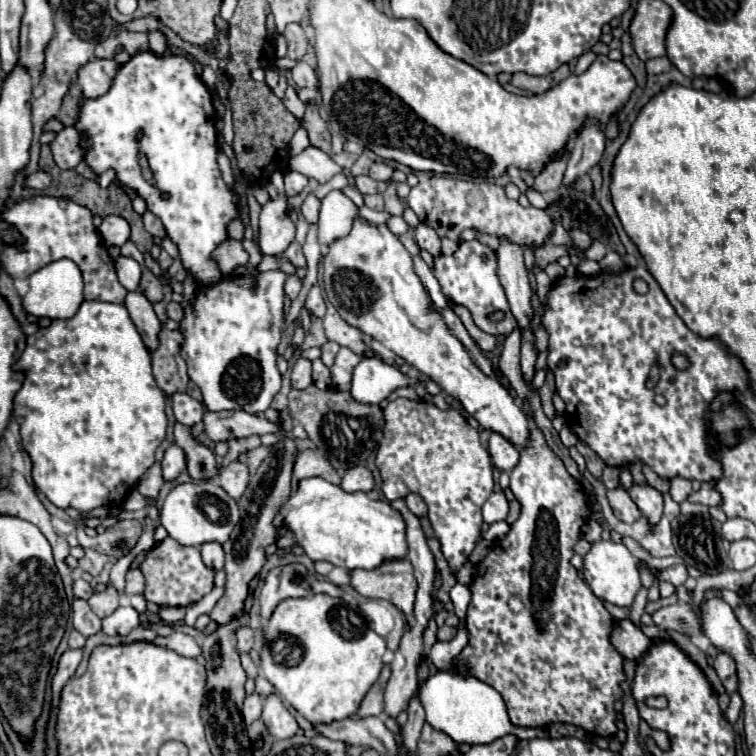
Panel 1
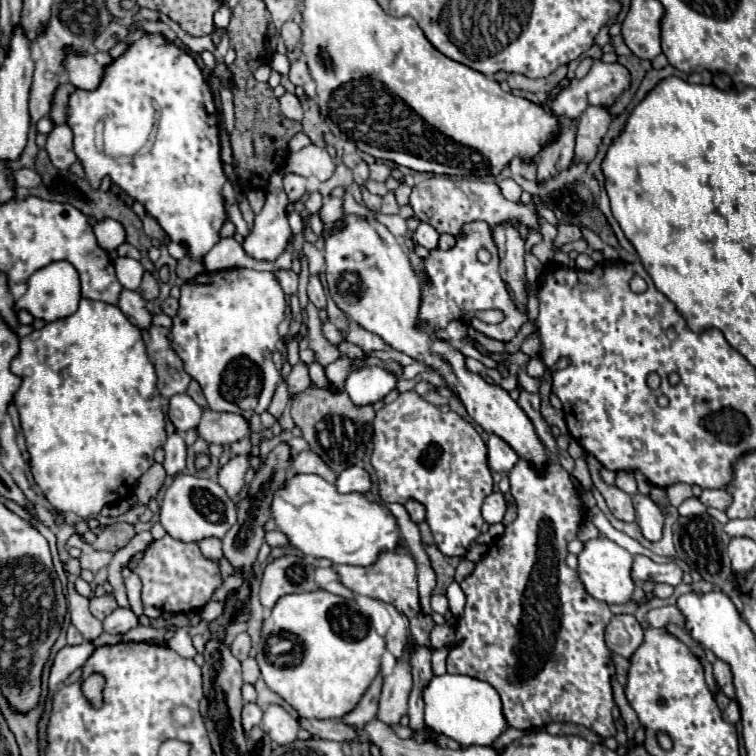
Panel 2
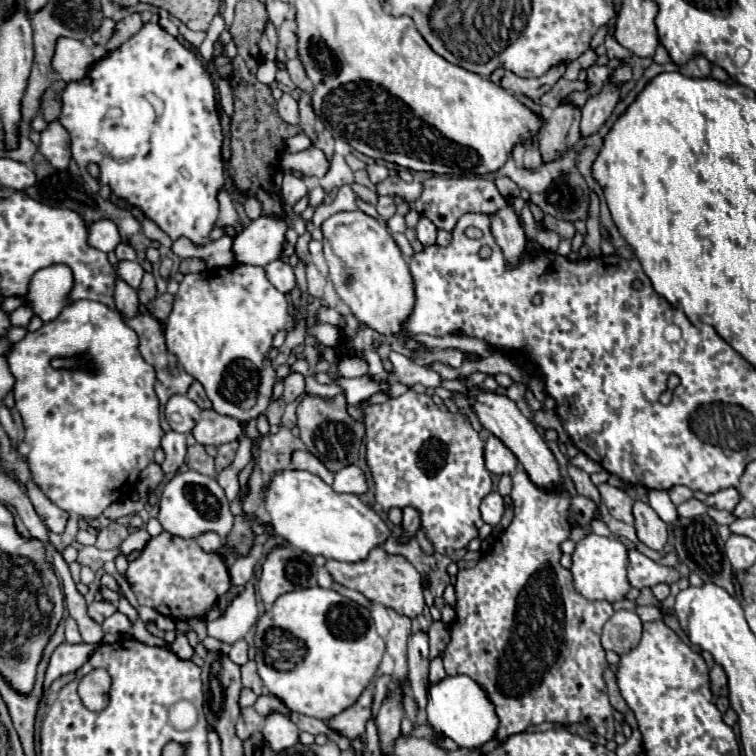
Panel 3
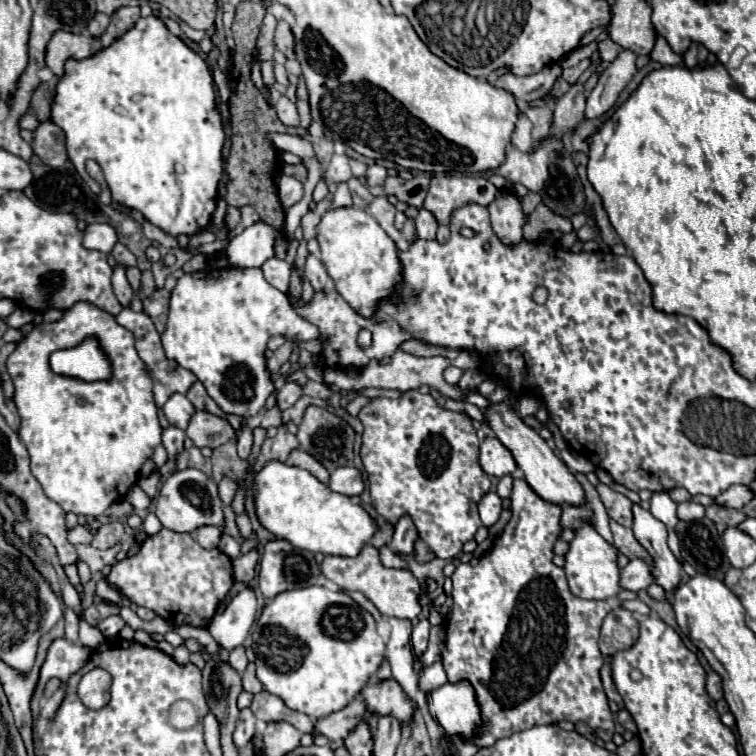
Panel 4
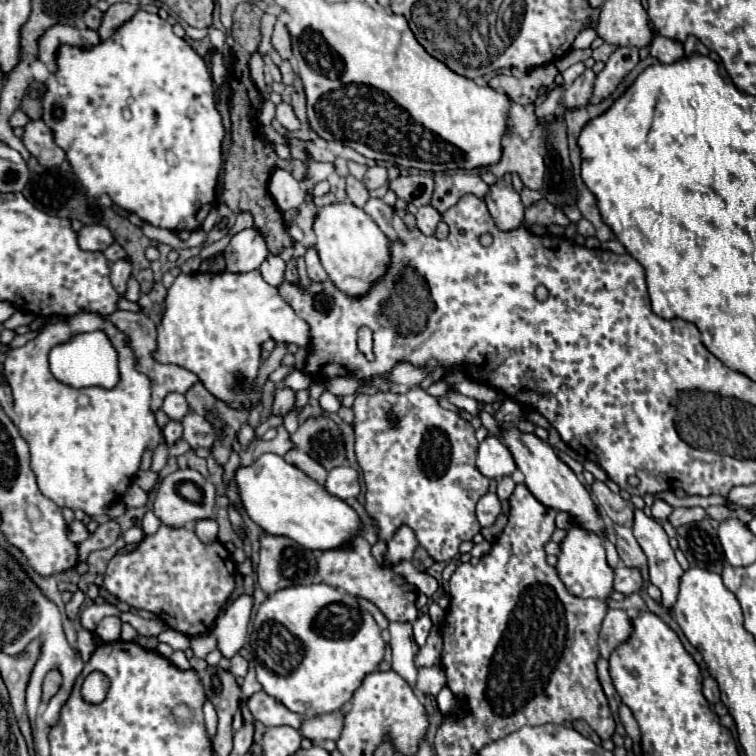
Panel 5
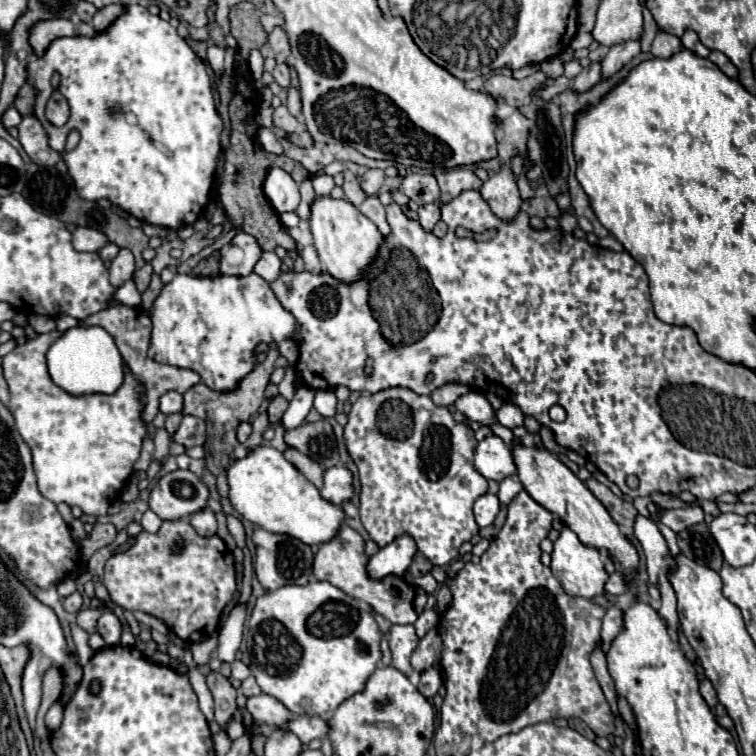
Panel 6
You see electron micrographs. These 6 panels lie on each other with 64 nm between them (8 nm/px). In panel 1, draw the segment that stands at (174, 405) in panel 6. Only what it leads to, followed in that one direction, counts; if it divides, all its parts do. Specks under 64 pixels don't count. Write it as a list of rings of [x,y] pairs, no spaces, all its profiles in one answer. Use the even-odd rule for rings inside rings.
[[[172,394],[172,412],[176,422],[184,426],[194,426],[202,420],[204,406],[188,394]]]

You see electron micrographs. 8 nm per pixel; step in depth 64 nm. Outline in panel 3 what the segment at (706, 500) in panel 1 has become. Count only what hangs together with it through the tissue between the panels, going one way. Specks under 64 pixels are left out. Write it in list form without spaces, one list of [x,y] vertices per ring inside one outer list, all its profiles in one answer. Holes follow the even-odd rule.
[[[726,488],[726,490],[720,490],[720,492],[710,494],[710,496],[706,498],[706,506],[724,508],[724,510],[736,508],[738,502],[740,502],[740,492],[738,492],[736,488]]]

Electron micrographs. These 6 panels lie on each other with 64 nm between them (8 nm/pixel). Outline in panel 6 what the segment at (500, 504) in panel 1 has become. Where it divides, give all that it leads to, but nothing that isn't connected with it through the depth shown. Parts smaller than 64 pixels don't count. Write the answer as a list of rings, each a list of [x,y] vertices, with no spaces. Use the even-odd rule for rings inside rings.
[[[484,494],[480,496],[476,502],[474,502],[474,516],[476,516],[476,522],[480,528],[484,526],[490,526],[496,518],[500,510],[500,502],[498,502],[498,496],[496,494]]]

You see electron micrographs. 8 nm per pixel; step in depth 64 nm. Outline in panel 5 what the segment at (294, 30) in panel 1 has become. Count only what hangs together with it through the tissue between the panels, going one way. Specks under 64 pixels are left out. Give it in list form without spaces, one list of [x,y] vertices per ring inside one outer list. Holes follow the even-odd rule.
[[[278,22],[276,28],[274,28],[274,34],[272,34],[272,46],[274,46],[274,50],[276,50],[284,60],[290,60],[290,58],[292,58],[290,34],[288,34],[284,22]]]

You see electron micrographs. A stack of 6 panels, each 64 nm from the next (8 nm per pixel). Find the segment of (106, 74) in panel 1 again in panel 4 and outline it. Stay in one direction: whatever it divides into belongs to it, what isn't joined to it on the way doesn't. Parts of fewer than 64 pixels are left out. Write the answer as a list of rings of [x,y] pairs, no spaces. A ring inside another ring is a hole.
[[[54,32],[52,40],[46,44],[46,66],[56,74],[62,76],[64,72],[64,60],[74,56],[74,58],[86,58],[94,54],[94,44],[98,38],[82,32],[80,36],[72,32]]]

